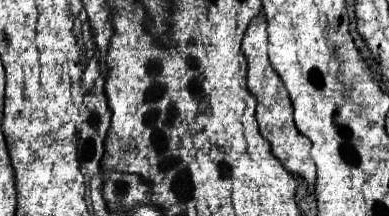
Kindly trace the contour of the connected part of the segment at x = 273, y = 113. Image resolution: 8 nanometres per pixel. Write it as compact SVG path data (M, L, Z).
M255 16L245 32L243 38L243 54L247 58L249 70L247 70L247 88L251 94L255 94L257 98L257 122L259 122L259 130L261 136L265 140L269 140L273 154L281 160L281 164L295 174L299 180L307 182L307 192L315 190L315 178L317 178L317 170L315 170L315 162L309 156L311 150L311 142L295 128L293 122L293 106L289 100L289 94L279 78L279 74L273 72L273 66L267 58L267 30L265 30L265 18L263 16Z

